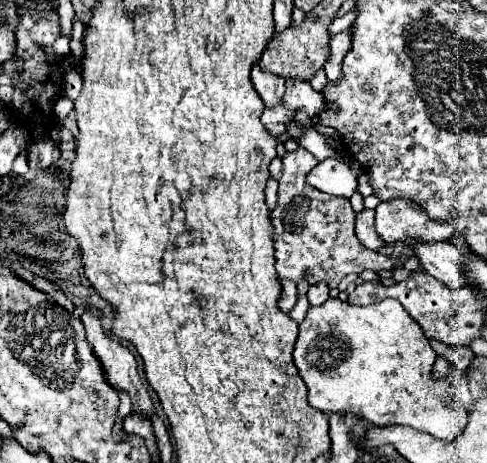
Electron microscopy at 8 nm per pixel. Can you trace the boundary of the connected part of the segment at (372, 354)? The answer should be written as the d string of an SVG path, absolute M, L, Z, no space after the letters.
M328 298L322 306L312 306L308 310L300 324L298 340L302 340L302 344L294 348L294 364L304 378L310 396L314 396L314 408L326 414L350 412L376 426L406 424L448 442L456 440L468 422L468 410L454 396L450 382L432 380L436 352L422 328L404 312L398 300L388 298L372 306L356 306L340 298Z

